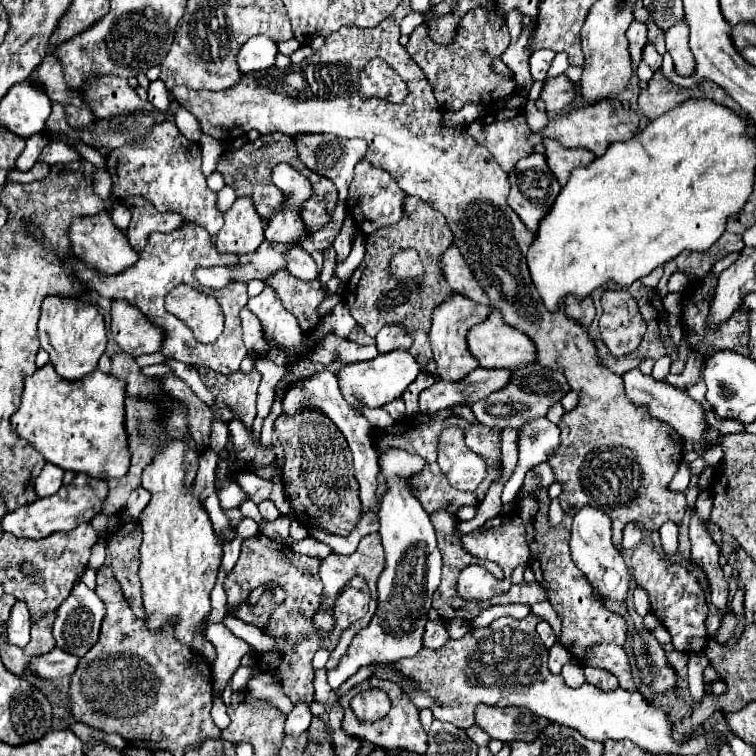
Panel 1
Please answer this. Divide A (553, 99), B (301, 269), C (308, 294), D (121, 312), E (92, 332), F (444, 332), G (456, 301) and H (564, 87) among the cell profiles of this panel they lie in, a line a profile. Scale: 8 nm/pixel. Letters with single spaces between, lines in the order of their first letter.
A H
B
C
D
E
F G

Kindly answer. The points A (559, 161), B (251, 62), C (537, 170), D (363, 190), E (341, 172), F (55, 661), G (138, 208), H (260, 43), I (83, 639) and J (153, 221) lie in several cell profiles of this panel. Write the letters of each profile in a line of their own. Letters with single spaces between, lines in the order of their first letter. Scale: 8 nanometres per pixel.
A
B H
C
D
E
F
G J
I

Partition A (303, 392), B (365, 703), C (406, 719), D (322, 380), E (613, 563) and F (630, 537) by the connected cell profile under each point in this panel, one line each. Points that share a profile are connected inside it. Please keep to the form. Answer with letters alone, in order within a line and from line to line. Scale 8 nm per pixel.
A D
B
C
E
F

